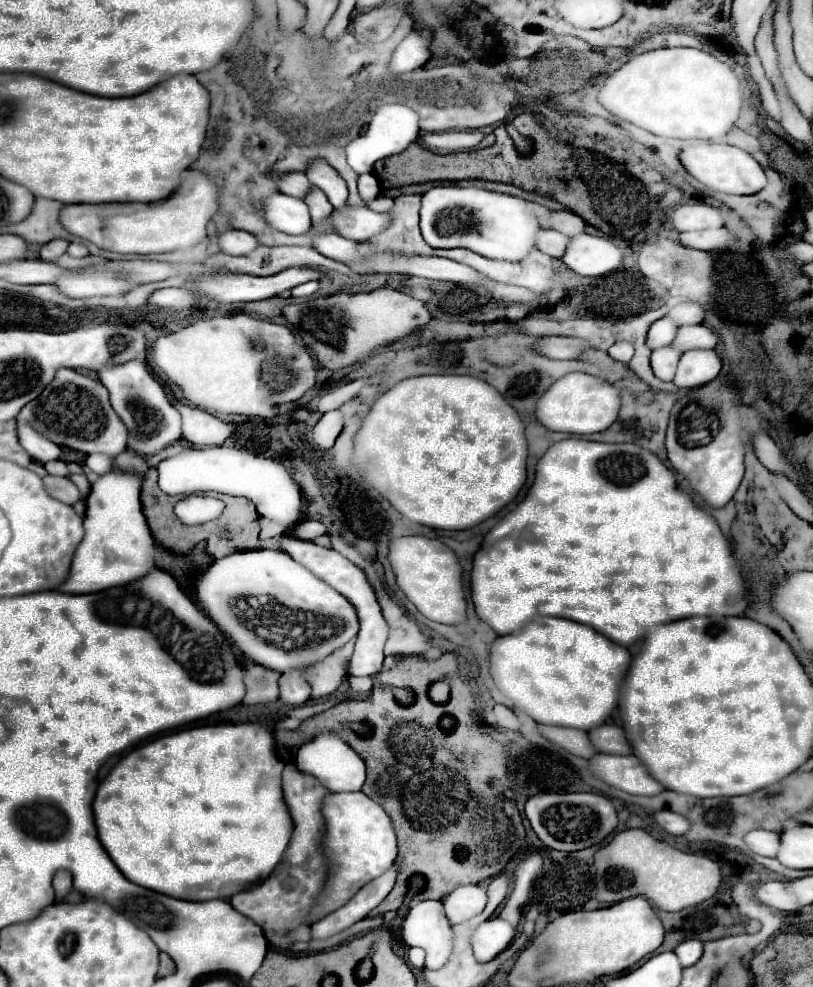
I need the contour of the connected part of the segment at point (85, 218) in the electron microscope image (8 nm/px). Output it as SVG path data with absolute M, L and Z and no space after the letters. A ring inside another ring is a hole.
M187 170L181 174L181 184L179 188L165 200L159 200L159 202L151 202L151 204L143 204L143 202L113 202L113 204L69 204L61 210L61 224L75 236L83 238L83 240L89 240L93 242L95 246L103 248L103 250L109 250L109 252L119 252L119 254L161 254L161 252L175 252L175 250L183 250L183 248L191 248L191 246L197 246L201 242L207 240L207 224L211 222L211 218L217 214L217 196L221 192L217 192L217 184L201 170Z

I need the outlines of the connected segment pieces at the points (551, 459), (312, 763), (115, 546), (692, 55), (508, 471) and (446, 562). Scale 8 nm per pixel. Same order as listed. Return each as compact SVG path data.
M577 438L561 440L545 452L545 456L537 464L535 482L527 492L525 500L511 508L505 514L503 522L485 536L483 548L475 554L473 560L471 594L479 618L487 622L499 636L519 632L525 624L529 624L529 620L537 616L559 616L587 624L621 646L631 646L637 640L643 640L659 624L667 624L689 616L741 616L747 608L747 584L743 576L743 566L733 552L733 544L723 536L713 516L699 508L691 500L691 496L677 486L675 474L669 468L665 468L665 464L653 452L637 444L601 444Z
M329 732L329 738L313 738L313 746L307 746L307 774L319 778L331 792L355 792L365 782L365 762L347 742Z
M109 470L91 484L87 496L87 512L83 518L85 538L75 550L75 558L65 582L57 588L65 594L93 594L105 588L133 582L153 566L163 570L175 570L183 566L183 560L167 554L153 542L151 530L141 512L141 484L143 476L125 470Z
M661 48L639 54L613 72L599 92L599 102L611 114L665 138L677 138L677 110L681 108L681 140L717 140L737 122L745 88L737 72L709 52Z
M417 376L401 380L373 404L355 434L353 464L411 522L435 530L467 530L517 498L527 480L527 454L525 424L493 386L473 376Z
M425 536L395 538L389 546L389 562L395 570L399 588L425 618L449 626L463 624L467 620L467 600L461 582L463 568L457 554L441 540L431 540Z

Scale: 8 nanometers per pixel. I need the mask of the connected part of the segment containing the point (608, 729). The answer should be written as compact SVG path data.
M603 724L601 728L593 728L593 730L589 730L589 738L591 738L591 742L593 742L593 746L597 750L599 748L609 748L609 750L619 748L613 754L623 754L623 756L633 754L631 744L629 744L629 740L625 736L625 730L621 726L617 726L617 724Z

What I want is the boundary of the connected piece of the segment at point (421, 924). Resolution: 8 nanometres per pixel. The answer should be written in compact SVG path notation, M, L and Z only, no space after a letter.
M425 900L413 906L405 916L401 934L407 946L419 946L427 952L425 968L429 970L443 968L451 958L455 932L441 902Z

